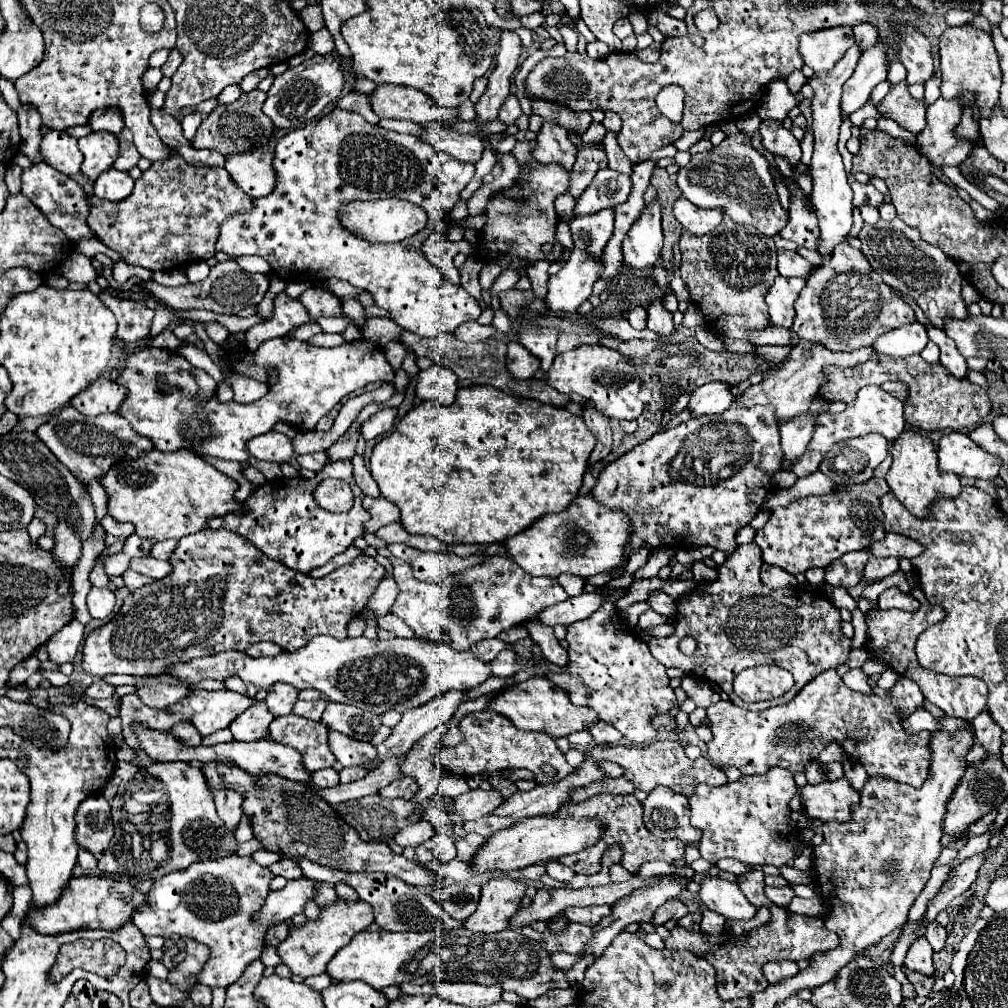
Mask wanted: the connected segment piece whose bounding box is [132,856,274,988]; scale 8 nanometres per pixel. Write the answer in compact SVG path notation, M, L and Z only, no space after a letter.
M224 856L192 864L184 872L170 872L156 880L146 894L146 904L134 912L132 922L144 936L188 936L208 944L210 960L198 974L198 982L208 988L228 988L252 960L260 958L266 930L274 926L254 922L254 914L260 912L270 892L268 884L272 878L274 874L250 856Z

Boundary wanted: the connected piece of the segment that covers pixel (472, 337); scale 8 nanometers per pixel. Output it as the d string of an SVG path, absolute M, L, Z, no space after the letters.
M466 322L462 326L458 326L454 330L454 338L462 340L462 342L480 342L480 340L486 340L494 334L494 328L492 326L480 326L478 322Z

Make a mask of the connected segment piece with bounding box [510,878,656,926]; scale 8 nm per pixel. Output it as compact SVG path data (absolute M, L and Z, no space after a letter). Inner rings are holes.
M630 878L628 882L622 884L610 884L610 886L600 886L600 888L538 888L534 894L534 900L528 908L520 908L516 916L510 920L512 926L524 926L534 920L550 920L558 914L562 914L568 906L594 906L594 904L608 904L612 906L618 902L622 896L634 892L636 888L652 886L656 880L654 878Z

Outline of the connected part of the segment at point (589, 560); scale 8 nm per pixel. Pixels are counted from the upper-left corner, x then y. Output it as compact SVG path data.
M590 494L576 498L566 510L558 512L558 514L548 514L544 518L540 518L534 526L526 528L526 532L520 532L518 536L512 536L510 540L506 540L506 548L510 558L528 574L532 576L548 576L548 578L556 578L564 572L576 574L580 578L588 578L594 574L602 574L602 570L610 570L616 568L618 564L624 564L624 544L630 538L630 520L624 512L620 510L610 510L604 508L600 504L596 504L596 500L592 500Z

